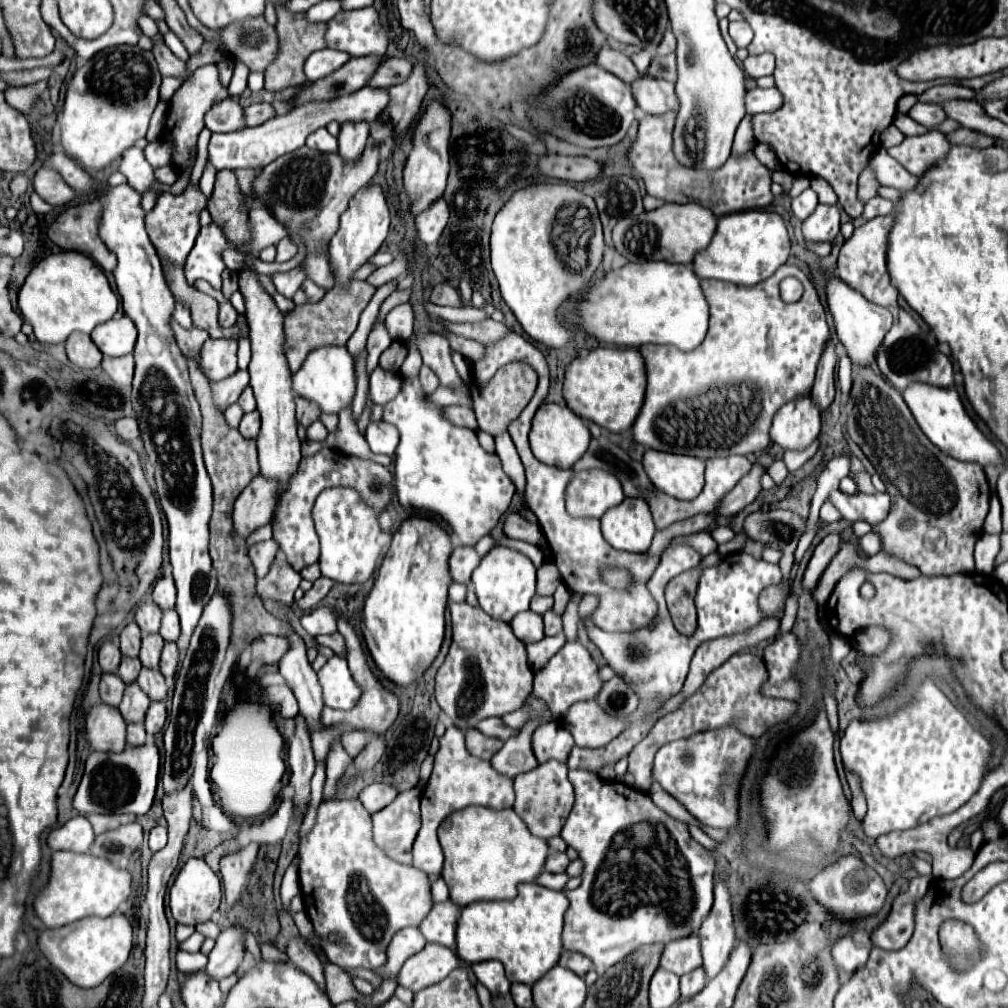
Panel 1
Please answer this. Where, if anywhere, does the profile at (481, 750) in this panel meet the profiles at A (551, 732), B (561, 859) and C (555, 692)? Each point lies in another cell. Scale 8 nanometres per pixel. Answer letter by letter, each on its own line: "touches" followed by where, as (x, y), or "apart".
A: apart
B: apart
C: apart

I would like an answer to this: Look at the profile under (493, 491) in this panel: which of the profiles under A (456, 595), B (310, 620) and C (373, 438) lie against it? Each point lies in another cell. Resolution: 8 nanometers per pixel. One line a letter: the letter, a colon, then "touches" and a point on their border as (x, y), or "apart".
A: apart
B: apart
C: touches (398, 433)

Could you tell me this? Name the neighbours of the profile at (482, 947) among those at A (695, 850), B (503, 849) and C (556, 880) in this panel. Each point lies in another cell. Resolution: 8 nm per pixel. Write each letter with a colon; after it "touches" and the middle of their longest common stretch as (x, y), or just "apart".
A: touches (563, 919)
B: touches (502, 898)
C: touches (547, 887)

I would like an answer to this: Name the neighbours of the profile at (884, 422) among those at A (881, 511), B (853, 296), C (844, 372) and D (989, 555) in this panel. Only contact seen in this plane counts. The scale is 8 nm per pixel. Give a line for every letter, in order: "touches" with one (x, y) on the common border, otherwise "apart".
A: touches (889, 509)
B: touches (863, 364)
C: touches (851, 382)
D: touches (973, 552)

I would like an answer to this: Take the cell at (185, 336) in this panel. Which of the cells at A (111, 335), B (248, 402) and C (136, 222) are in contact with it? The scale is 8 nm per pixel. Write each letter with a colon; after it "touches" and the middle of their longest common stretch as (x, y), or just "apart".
A: apart
B: apart
C: touches (175, 339)

